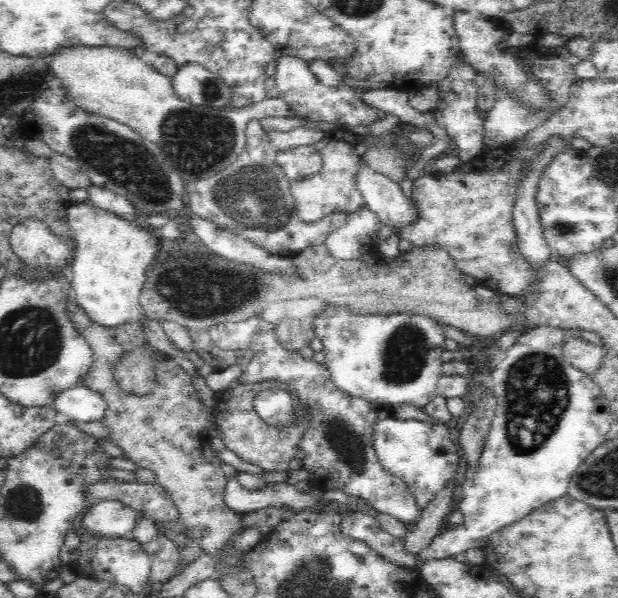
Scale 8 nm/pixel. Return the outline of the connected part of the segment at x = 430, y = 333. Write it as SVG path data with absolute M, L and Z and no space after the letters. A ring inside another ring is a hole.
M326 308L314 322L314 333L323 343L325 365L334 387L351 398L368 400L392 409L414 406L420 412L438 396L437 382L443 375L440 354L445 350L442 324L430 316L410 316L409 313L370 314L356 316L347 308Z

